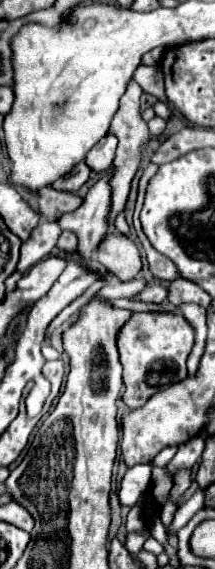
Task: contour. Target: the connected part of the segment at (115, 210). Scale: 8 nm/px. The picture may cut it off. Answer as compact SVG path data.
M129 81L127 85L127 91L125 95L121 97L121 105L111 121L111 127L109 127L109 133L113 133L117 139L119 139L119 147L117 147L117 157L113 161L115 165L115 173L111 175L109 183L111 183L111 211L109 211L109 233L115 233L115 217L119 213L125 211L125 203L127 203L127 197L129 197L129 187L131 187L131 181L141 165L141 159L143 159L143 153L145 153L145 147L149 145L151 141L151 133L147 129L147 121L141 117L141 111L139 111L139 97L141 97L141 87L137 85L137 81Z

